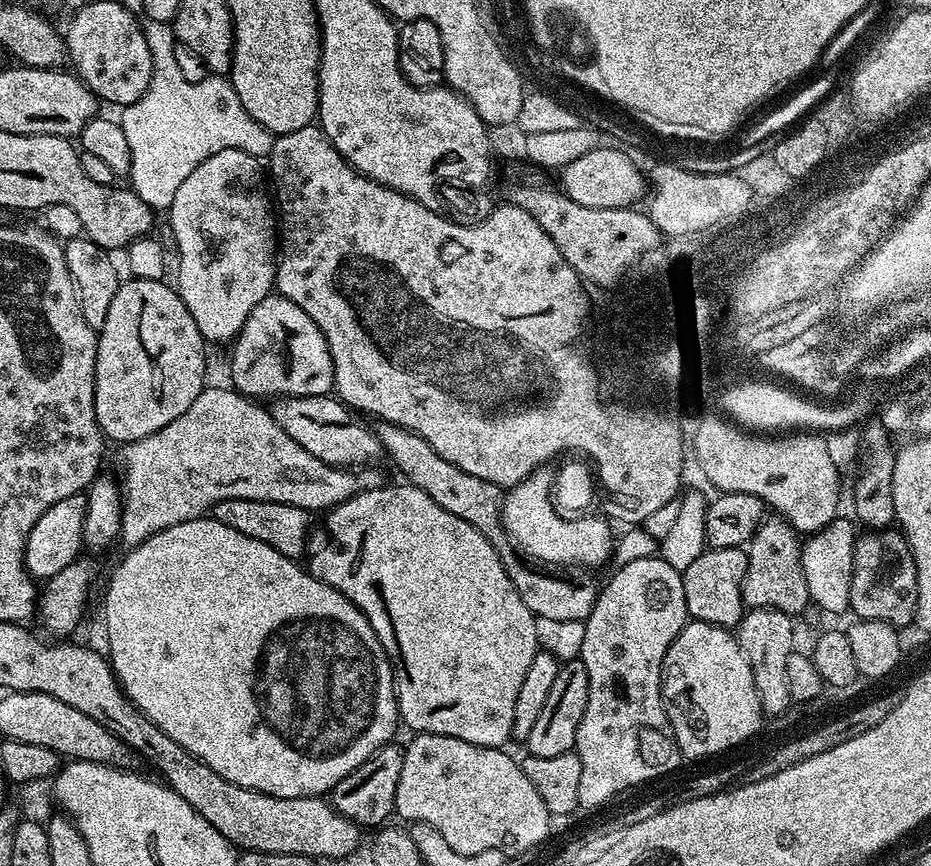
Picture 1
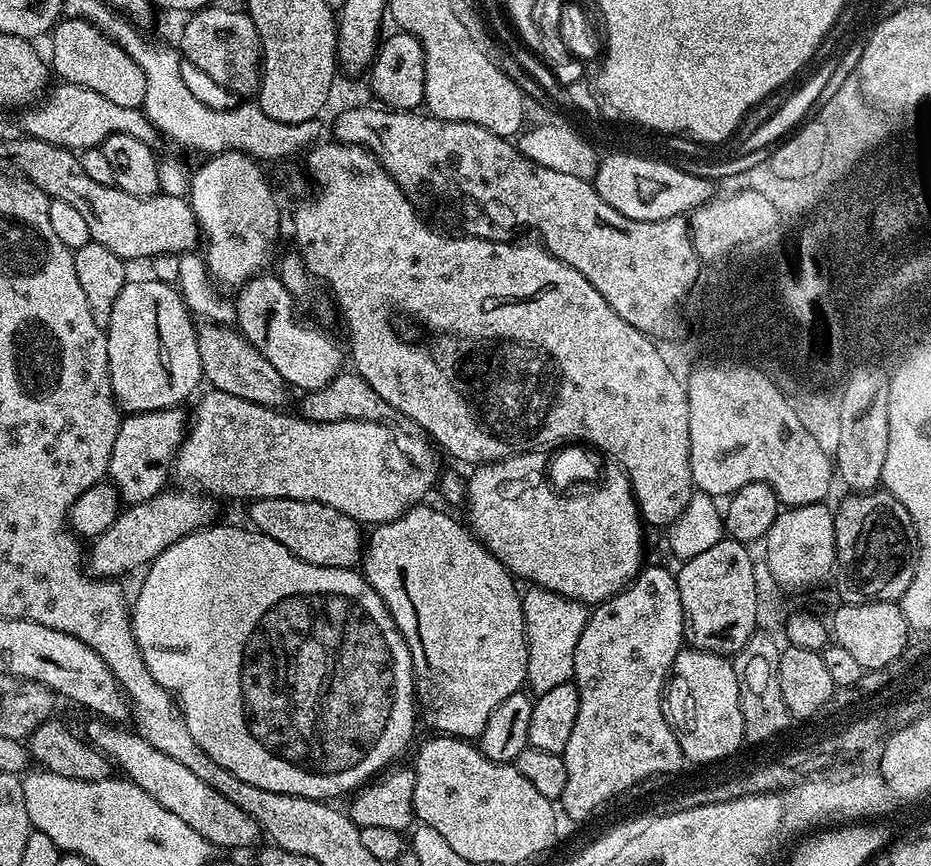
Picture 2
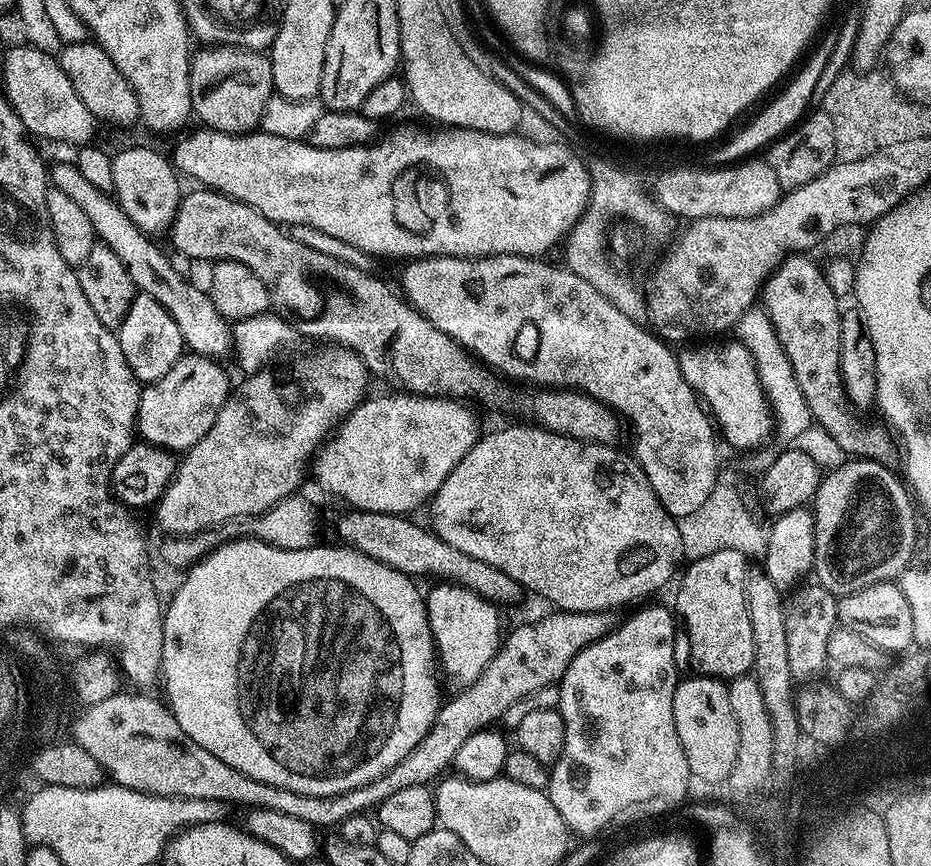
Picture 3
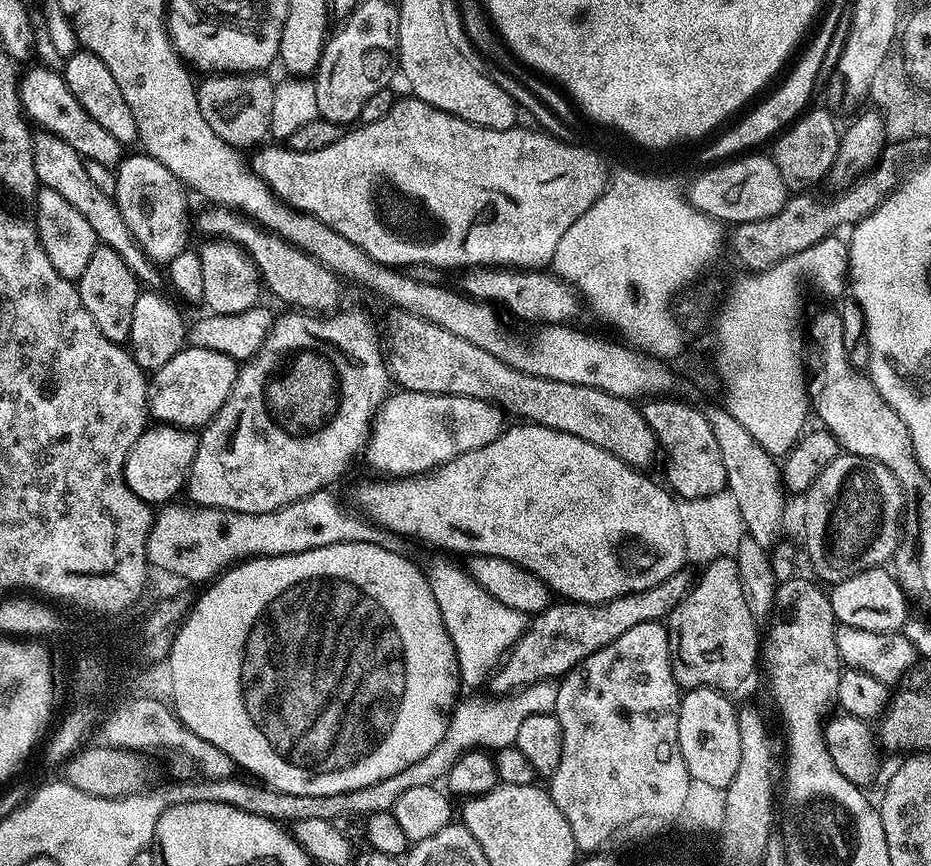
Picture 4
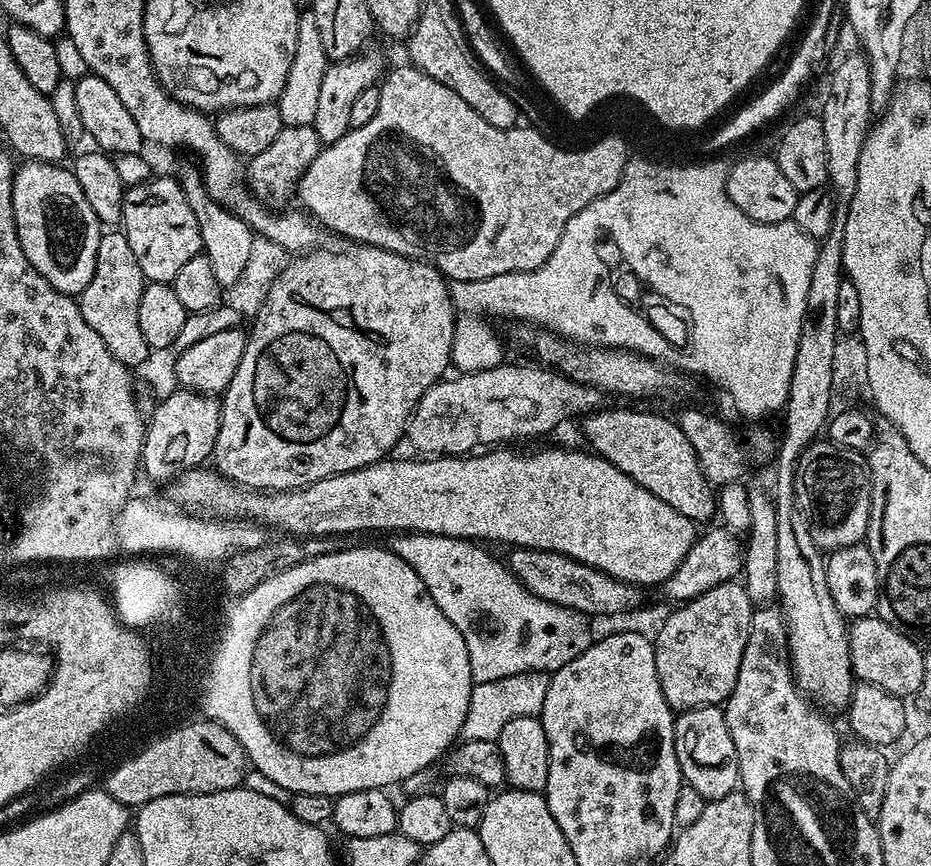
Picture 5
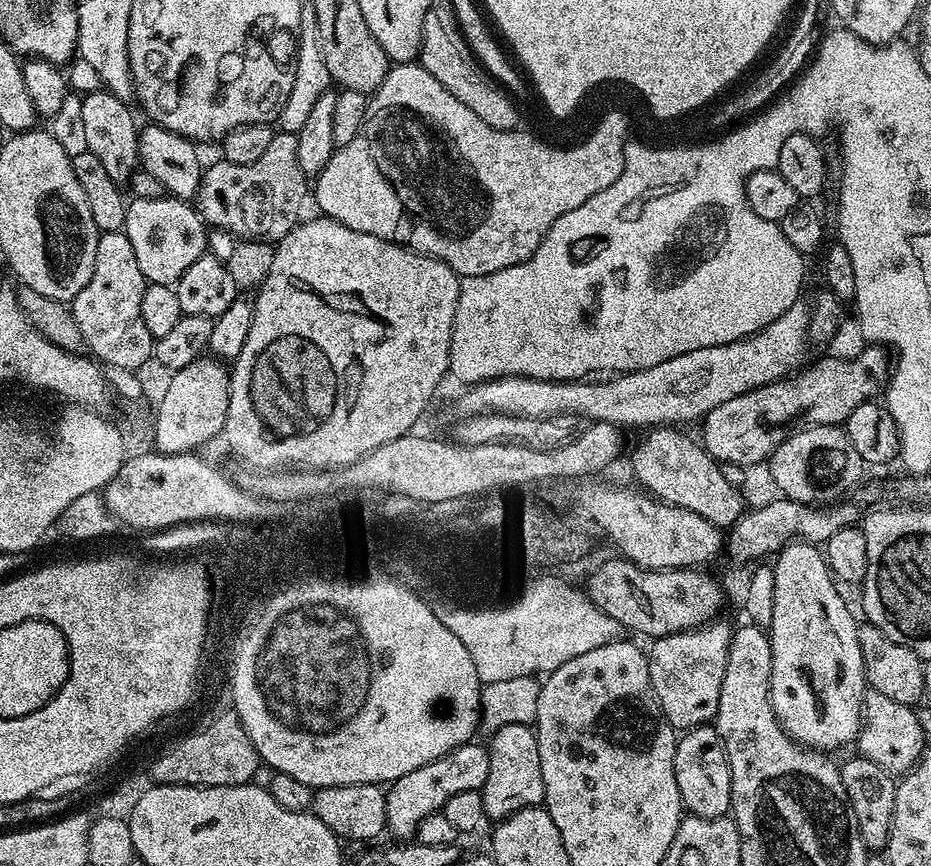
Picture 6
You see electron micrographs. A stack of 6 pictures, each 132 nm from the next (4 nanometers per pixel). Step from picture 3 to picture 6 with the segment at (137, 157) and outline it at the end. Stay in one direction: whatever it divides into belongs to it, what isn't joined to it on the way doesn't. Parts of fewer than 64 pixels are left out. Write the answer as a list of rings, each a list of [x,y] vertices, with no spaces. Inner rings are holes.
[[[165,194],[162,198],[133,199],[126,210],[126,222],[124,223],[126,238],[130,238],[130,246],[134,246],[134,258],[138,258],[138,266],[142,270],[145,281],[148,284],[171,284],[175,286],[190,270],[193,262],[205,255],[208,246],[209,229],[200,218],[200,213],[189,201],[178,200],[171,194]]]

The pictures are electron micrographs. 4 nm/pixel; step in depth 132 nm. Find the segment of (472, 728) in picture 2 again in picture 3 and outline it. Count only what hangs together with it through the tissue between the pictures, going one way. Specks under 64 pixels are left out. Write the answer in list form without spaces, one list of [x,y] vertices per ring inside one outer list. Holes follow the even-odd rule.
[[[457,583],[437,584],[437,588],[426,592],[426,611],[439,667],[442,672],[444,667],[445,674],[450,679],[457,680],[460,683],[458,685],[473,685],[486,670],[489,662],[496,657],[502,645],[501,609],[491,600],[485,600],[479,593]]]

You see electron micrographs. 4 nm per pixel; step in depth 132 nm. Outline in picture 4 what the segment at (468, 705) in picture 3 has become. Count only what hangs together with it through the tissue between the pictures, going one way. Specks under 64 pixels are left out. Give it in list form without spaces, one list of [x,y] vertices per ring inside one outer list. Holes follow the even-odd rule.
[[[684,570],[675,572],[670,574],[670,578],[658,582],[658,586],[650,586],[650,590],[622,594],[601,604],[549,604],[546,611],[535,613],[531,617],[516,645],[492,673],[491,691],[496,694],[510,694],[539,680],[562,678],[571,668],[578,666],[578,662],[590,658],[590,654],[602,650],[602,646],[610,646],[614,638],[622,638],[626,630],[634,630],[634,626],[642,626],[642,622],[667,621],[674,606],[682,602],[690,587],[690,579],[688,580],[686,573]]]

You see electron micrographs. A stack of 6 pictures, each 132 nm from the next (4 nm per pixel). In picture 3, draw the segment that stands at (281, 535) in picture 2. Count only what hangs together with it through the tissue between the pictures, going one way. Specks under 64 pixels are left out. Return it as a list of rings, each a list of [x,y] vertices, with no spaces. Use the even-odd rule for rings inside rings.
[[[344,510],[336,520],[336,536],[341,545],[374,558],[391,568],[397,568],[410,577],[440,576],[443,581],[459,584],[477,592],[485,600],[491,600],[500,606],[516,604],[522,597],[522,589],[510,574],[502,574],[494,566],[482,562],[478,558],[470,558],[462,554],[462,550],[454,550],[435,531],[415,524],[407,515],[395,516],[385,512],[362,512],[359,510]]]

